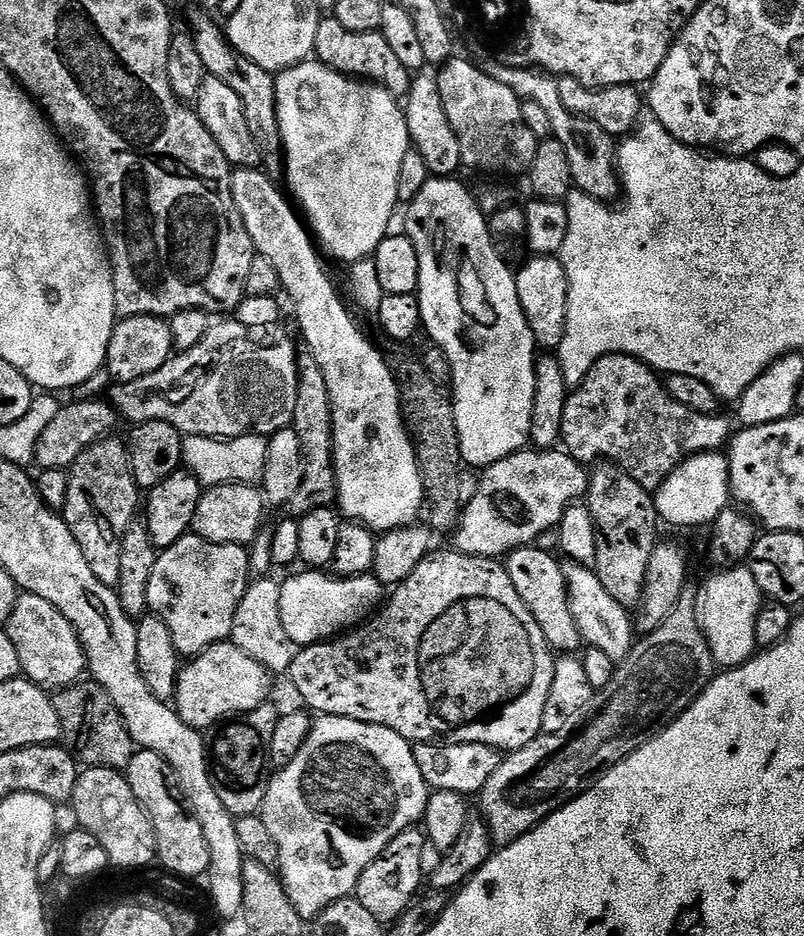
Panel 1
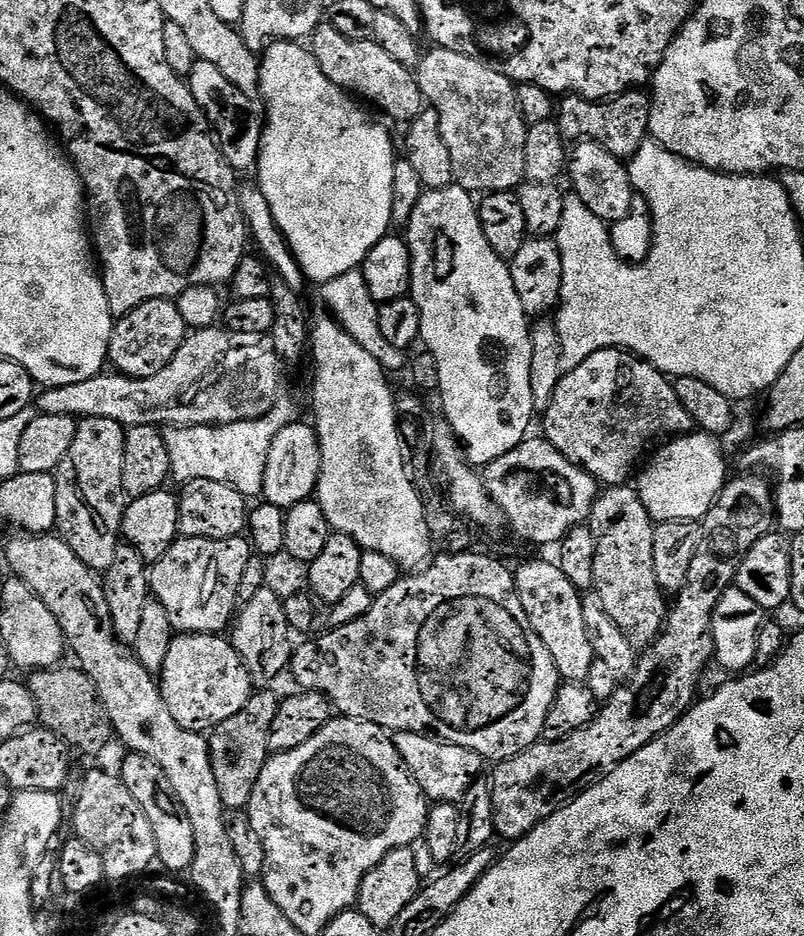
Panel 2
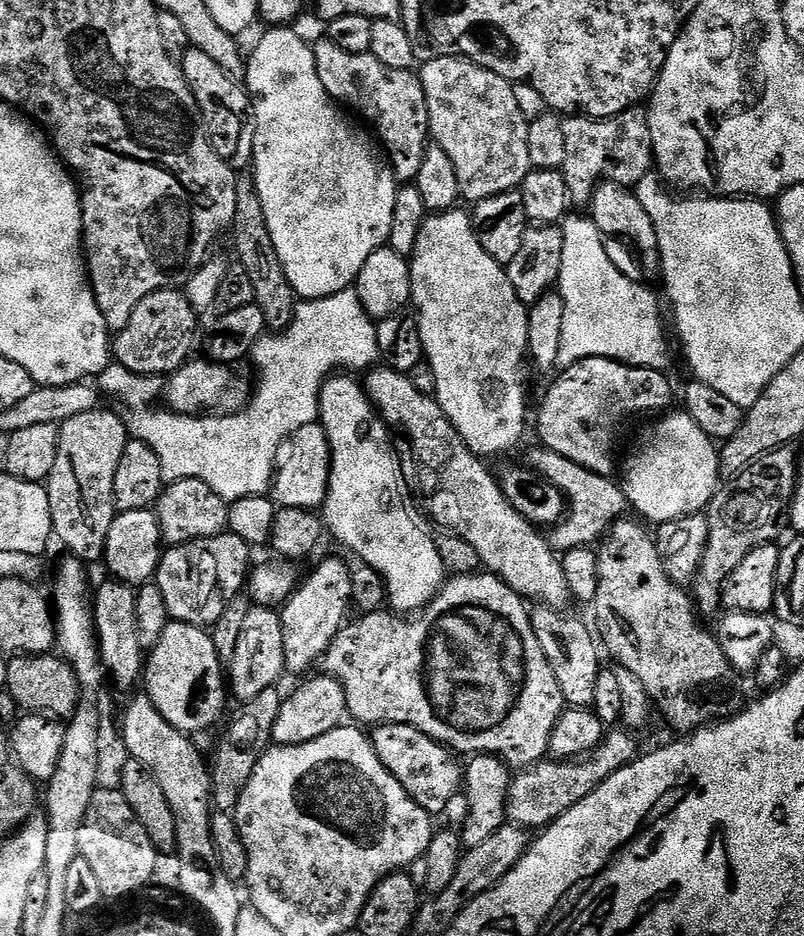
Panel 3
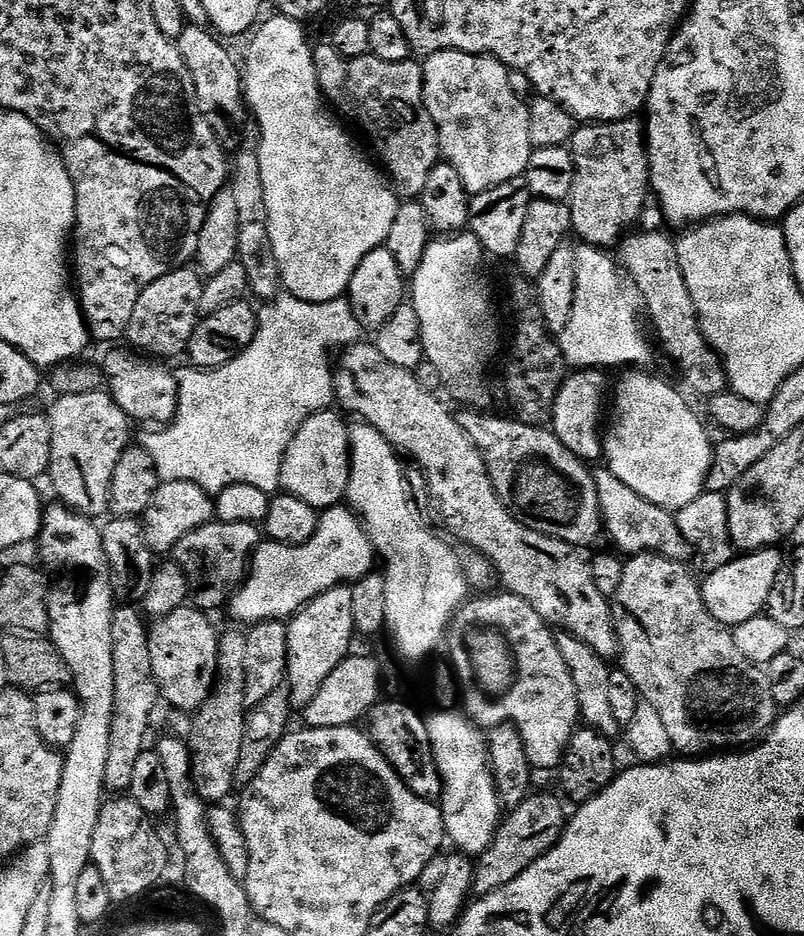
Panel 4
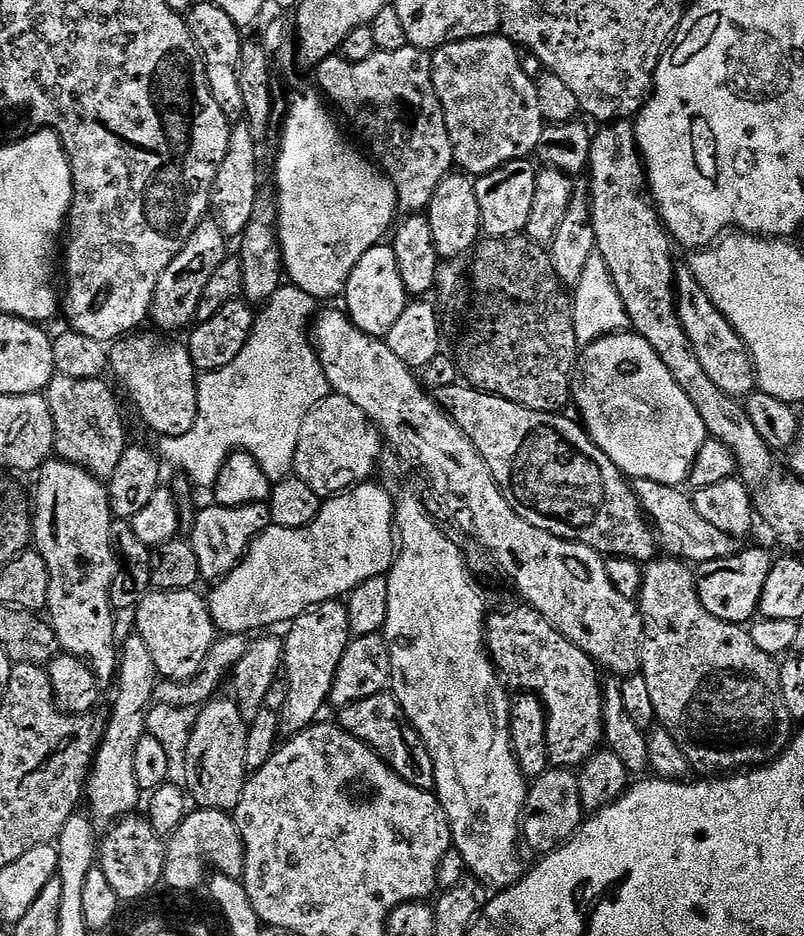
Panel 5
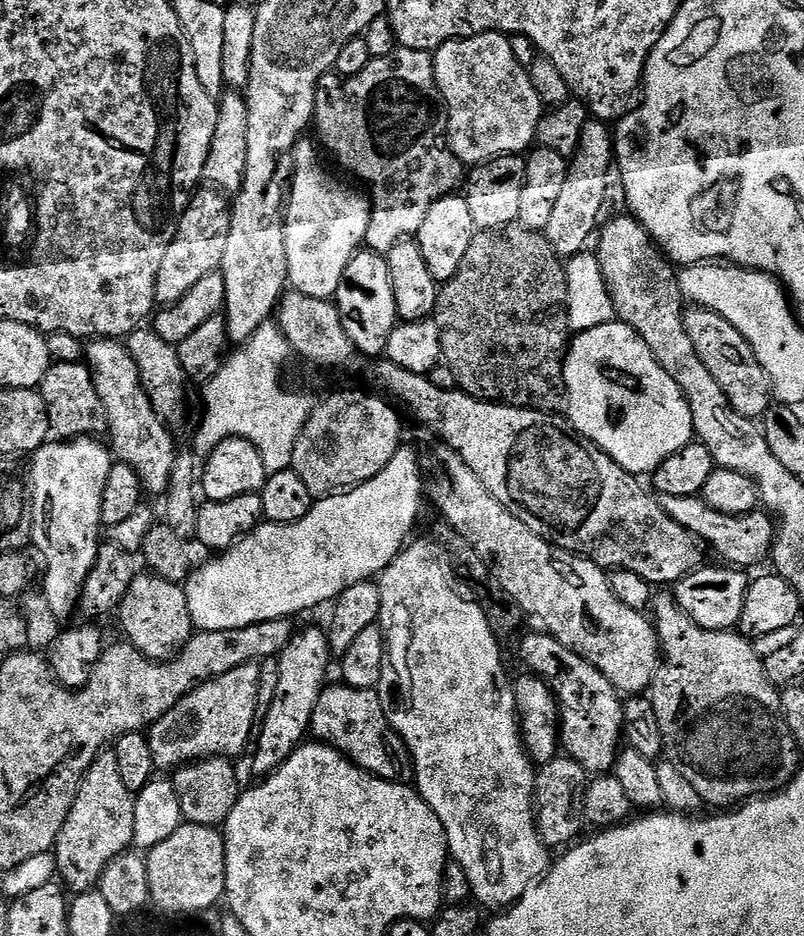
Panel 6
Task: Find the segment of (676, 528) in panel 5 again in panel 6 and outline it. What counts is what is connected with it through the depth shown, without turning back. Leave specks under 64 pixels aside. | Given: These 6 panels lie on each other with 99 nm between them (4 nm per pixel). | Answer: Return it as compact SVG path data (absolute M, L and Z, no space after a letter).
M666 496L662 500L666 514L682 527L695 533L709 549L713 548L721 556L723 563L741 570L752 570L755 564L767 561L770 556L770 545L774 540L774 532L768 529L770 516L767 511L747 512L744 516L731 516L722 510L716 510L700 496Z

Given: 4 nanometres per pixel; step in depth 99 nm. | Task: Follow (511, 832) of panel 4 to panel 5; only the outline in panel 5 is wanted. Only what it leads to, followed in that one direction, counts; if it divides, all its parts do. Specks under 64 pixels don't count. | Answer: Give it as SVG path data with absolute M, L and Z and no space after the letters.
M549 770L547 772L542 773L541 776L535 777L531 781L530 787L528 789L528 797L524 799L524 811L522 813L522 840L523 843L528 843L530 847L533 848L534 851L537 852L537 857L543 858L545 856L549 856L550 853L556 852L560 847L564 844L568 843L569 840L572 839L573 836L576 835L577 832L580 831L580 825L582 821L585 819L586 813L584 811L584 807L580 805L580 781L577 779L575 775L571 771L568 770Z

